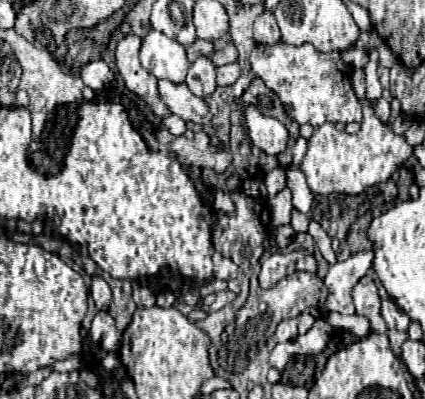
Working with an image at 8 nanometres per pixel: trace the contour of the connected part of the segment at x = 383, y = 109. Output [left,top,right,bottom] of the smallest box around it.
[373,97,389,123]

